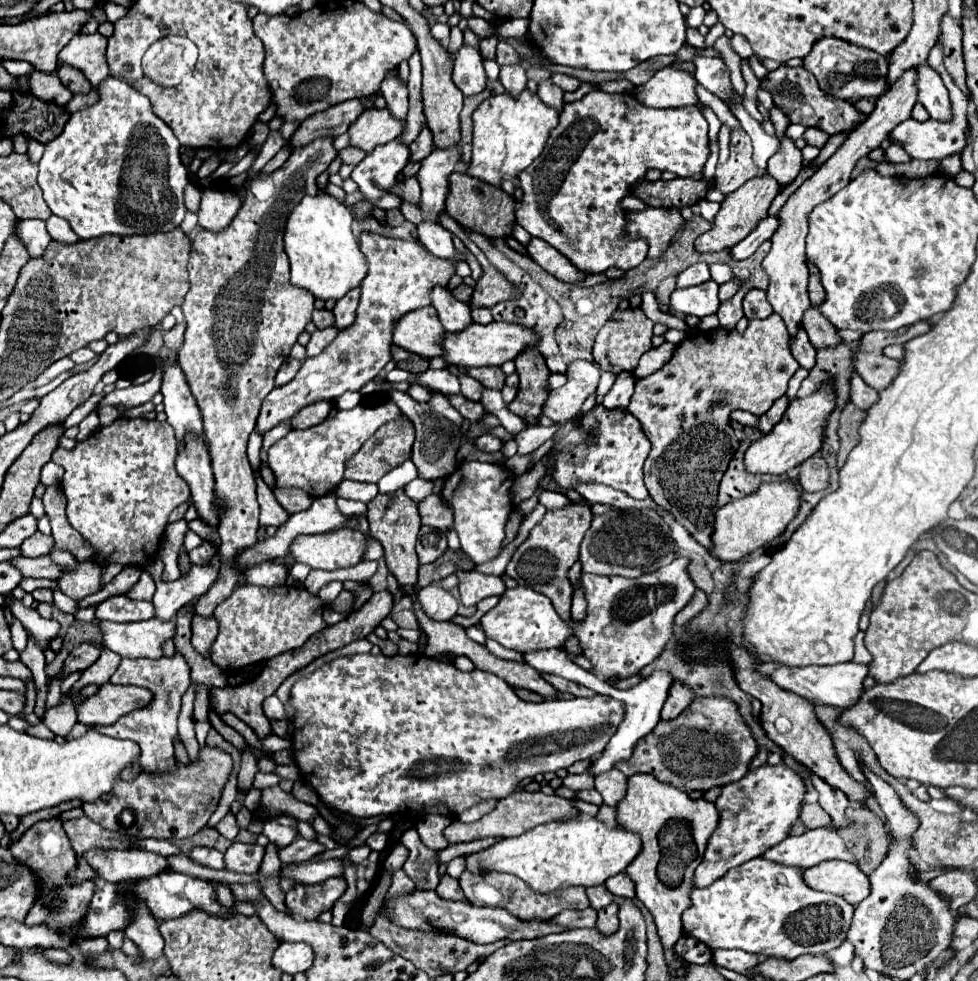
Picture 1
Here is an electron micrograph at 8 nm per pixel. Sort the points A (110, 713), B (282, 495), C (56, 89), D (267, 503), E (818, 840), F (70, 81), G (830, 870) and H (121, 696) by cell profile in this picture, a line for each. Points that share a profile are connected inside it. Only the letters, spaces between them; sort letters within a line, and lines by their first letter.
A H
B
C
D
E
F
G

